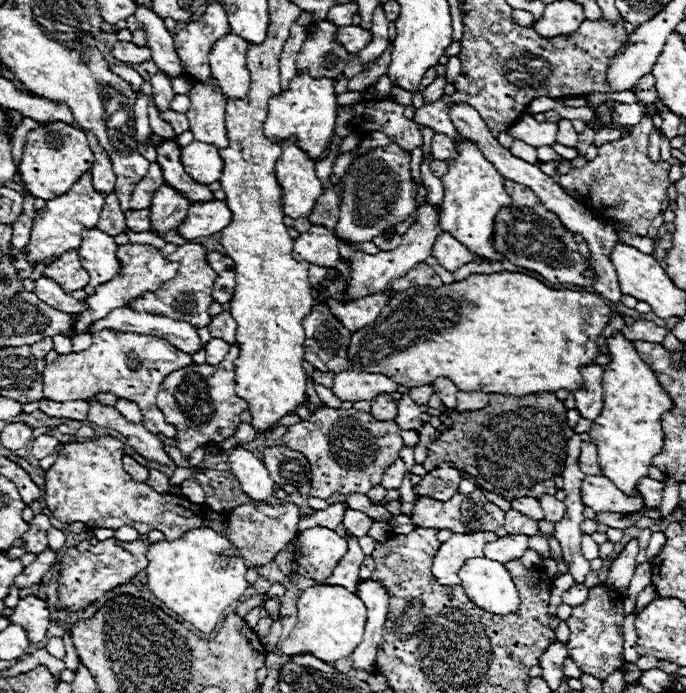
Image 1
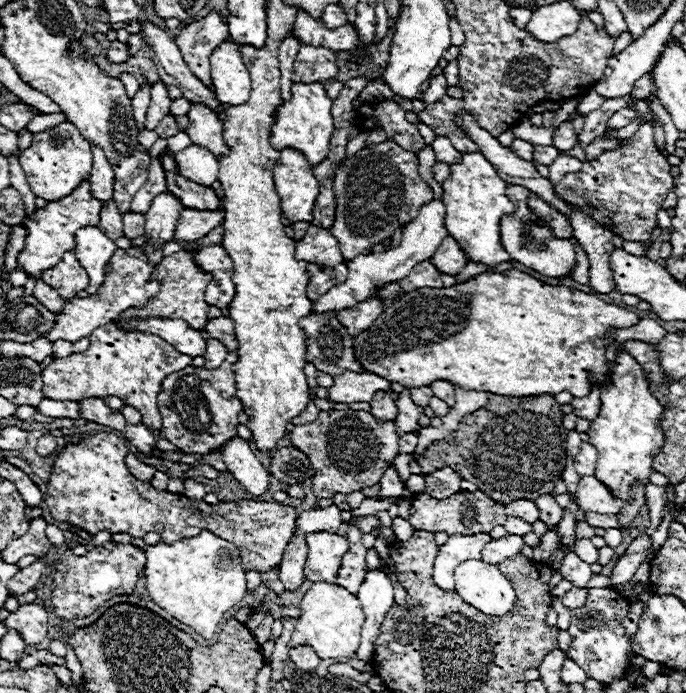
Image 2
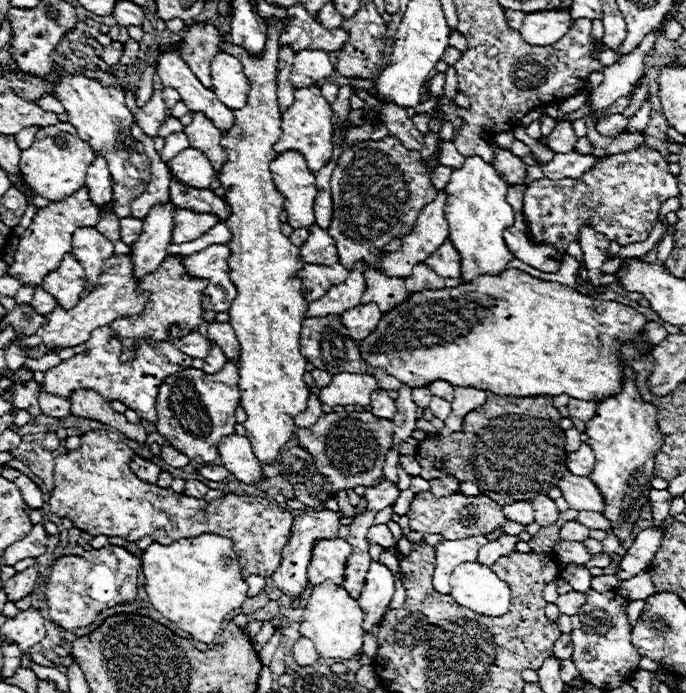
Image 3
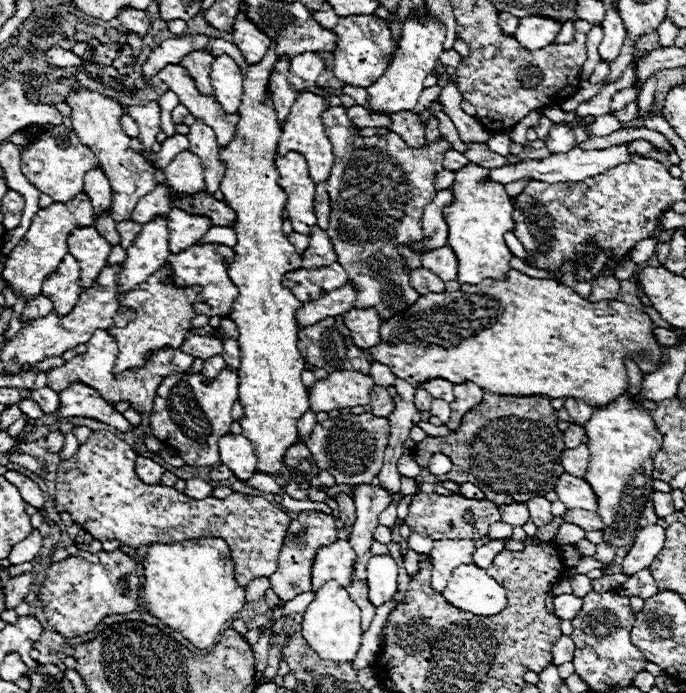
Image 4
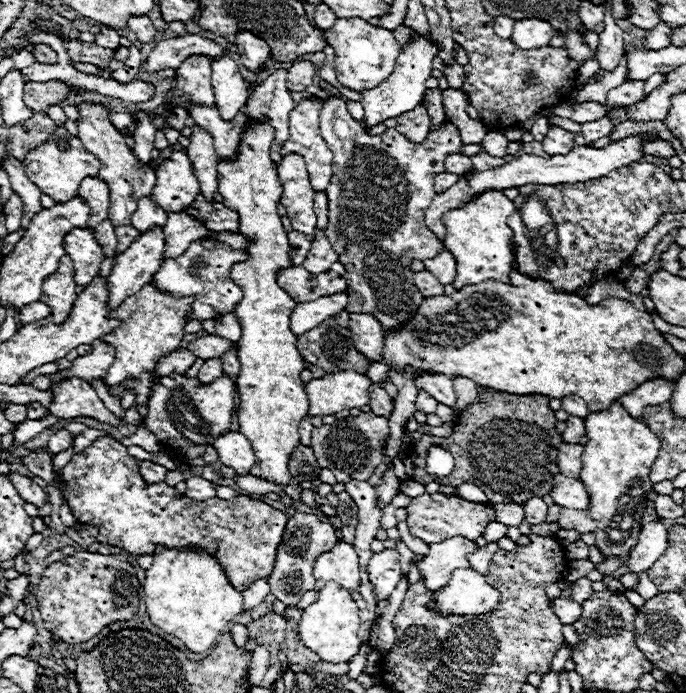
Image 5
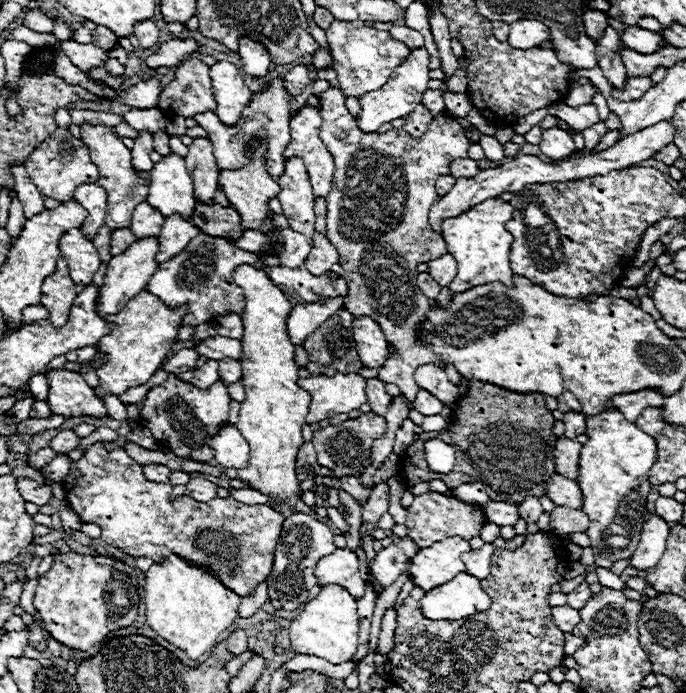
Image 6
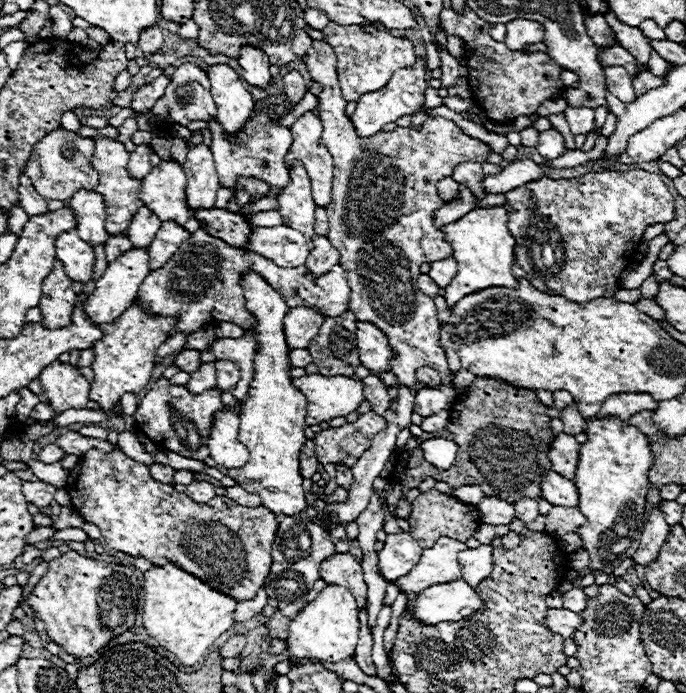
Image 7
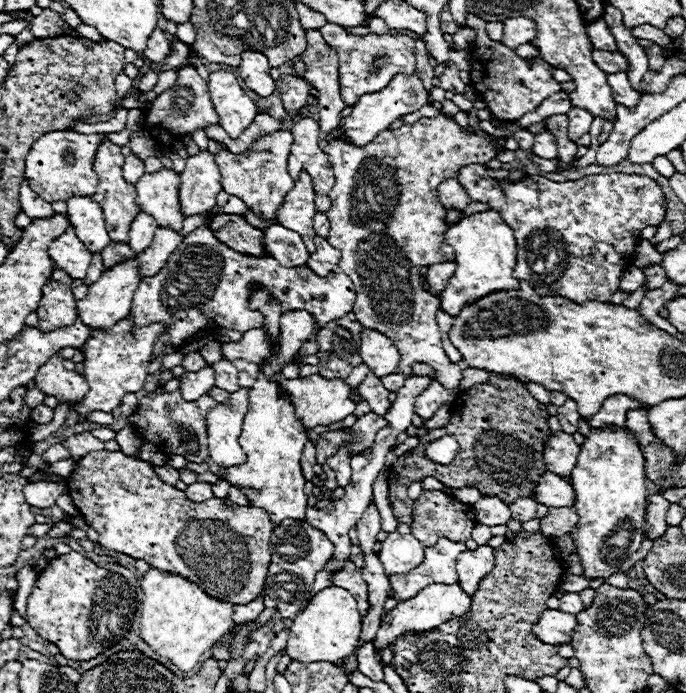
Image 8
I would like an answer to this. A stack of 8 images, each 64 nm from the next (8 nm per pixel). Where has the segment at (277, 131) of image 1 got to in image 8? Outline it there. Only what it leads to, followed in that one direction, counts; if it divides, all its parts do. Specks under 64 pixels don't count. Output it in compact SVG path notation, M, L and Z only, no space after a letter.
M300 118L290 132L294 136L292 152L288 158L290 176L292 180L298 180L300 172L306 170L314 182L316 210L328 212L332 206L328 192L334 186L334 172L328 162L328 154L318 146L320 126L312 118Z

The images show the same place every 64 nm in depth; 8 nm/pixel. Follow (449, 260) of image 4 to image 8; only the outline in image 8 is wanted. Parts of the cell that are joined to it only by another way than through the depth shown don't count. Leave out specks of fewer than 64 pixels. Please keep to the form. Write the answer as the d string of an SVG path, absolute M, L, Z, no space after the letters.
M440 262L440 264L432 264L432 266L428 266L426 280L428 280L428 284L430 284L432 294L438 296L438 294L446 288L448 278L452 278L454 270L456 270L456 264L454 264L454 262Z

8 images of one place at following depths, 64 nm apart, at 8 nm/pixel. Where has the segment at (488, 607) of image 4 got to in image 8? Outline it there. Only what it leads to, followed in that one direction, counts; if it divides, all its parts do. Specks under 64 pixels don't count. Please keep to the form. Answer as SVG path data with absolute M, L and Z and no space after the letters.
M458 584L452 586L428 586L424 590L420 590L420 594L408 598L408 602L398 602L398 606L394 606L382 620L378 634L374 638L374 650L376 654L382 654L382 650L388 644L394 644L400 636L408 634L408 632L426 632L432 630L436 626L440 626L442 622L454 620L464 616L470 610L470 602L472 598L468 598Z

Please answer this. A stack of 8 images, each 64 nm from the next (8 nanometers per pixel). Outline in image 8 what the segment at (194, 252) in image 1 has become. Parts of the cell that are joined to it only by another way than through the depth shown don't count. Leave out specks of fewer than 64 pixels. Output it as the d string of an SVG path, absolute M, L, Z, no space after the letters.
M130 316L124 318L124 322L118 322L112 326L112 330L94 330L92 338L82 348L84 354L84 372L82 376L88 382L88 392L86 396L72 404L72 410L78 412L80 422L86 422L86 416L94 410L102 412L112 412L114 408L120 406L120 400L128 392L138 392L144 388L144 382L148 378L148 360L154 350L154 340L164 332L164 326L152 324L134 330Z

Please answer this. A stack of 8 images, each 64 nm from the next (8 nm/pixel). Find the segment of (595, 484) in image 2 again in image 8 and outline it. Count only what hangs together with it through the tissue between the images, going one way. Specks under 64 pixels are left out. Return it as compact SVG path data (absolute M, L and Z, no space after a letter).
M544 472L538 478L534 488L534 500L544 506L572 506L574 504L574 488L560 476L552 472Z

